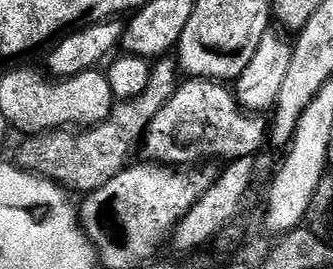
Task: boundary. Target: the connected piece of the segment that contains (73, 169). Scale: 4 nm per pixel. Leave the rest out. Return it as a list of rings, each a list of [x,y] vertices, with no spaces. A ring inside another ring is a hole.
[[[156,59],[151,69],[149,86],[135,100],[116,103],[105,122],[82,130],[56,130],[45,132],[41,136],[20,139],[17,157],[19,167],[33,173],[34,176],[44,176],[45,179],[52,180],[72,194],[101,190],[105,182],[117,178],[117,174],[121,174],[123,169],[128,167],[132,159],[131,151],[140,147],[143,137],[147,135],[149,122],[153,122],[161,106],[165,106],[165,102],[173,98],[180,80],[181,76],[174,59]]]

